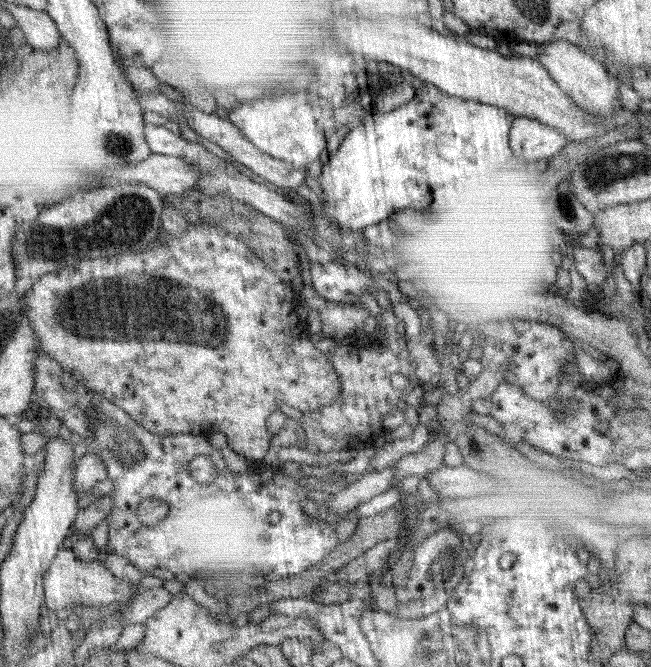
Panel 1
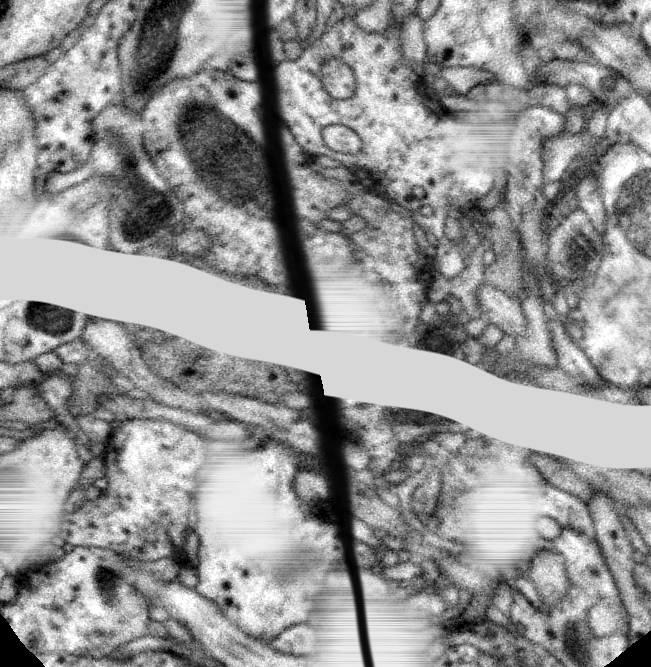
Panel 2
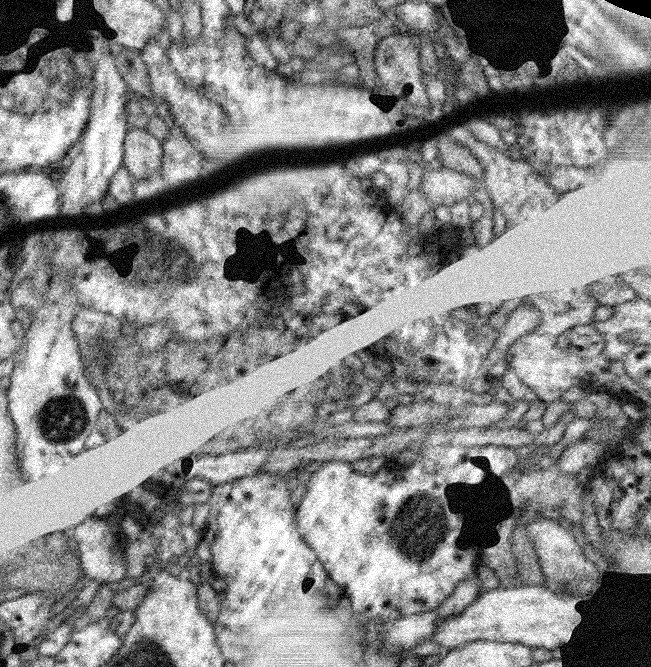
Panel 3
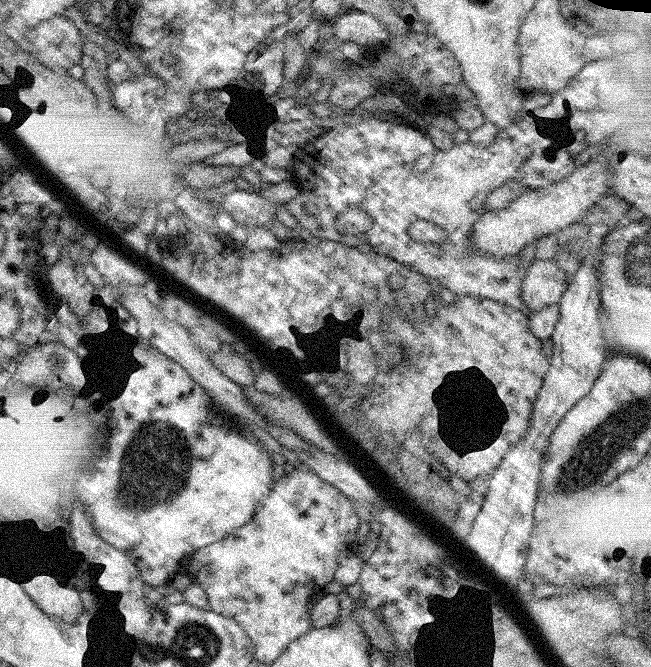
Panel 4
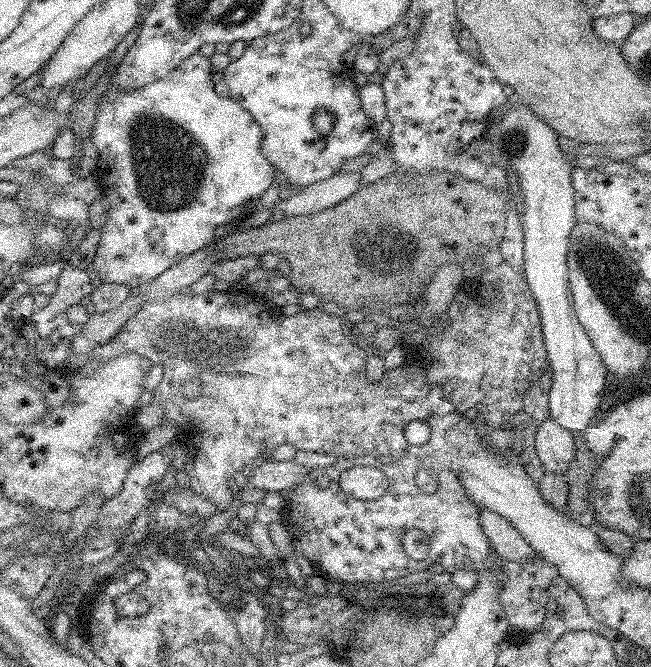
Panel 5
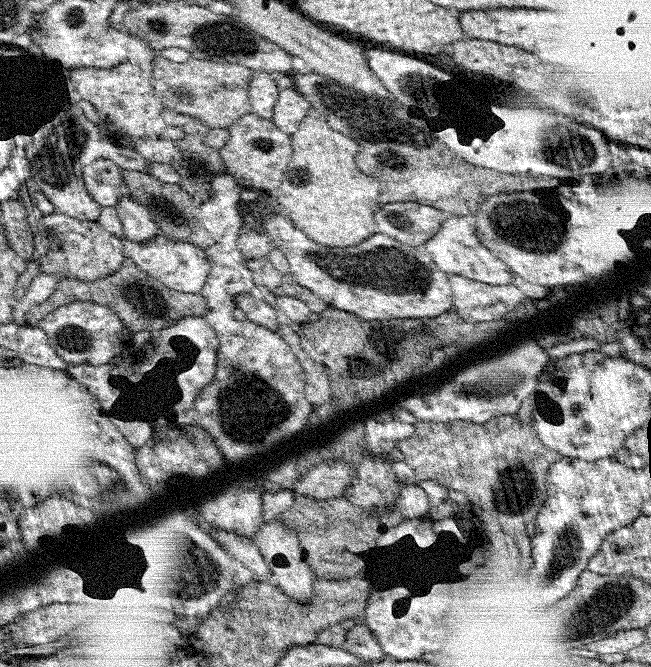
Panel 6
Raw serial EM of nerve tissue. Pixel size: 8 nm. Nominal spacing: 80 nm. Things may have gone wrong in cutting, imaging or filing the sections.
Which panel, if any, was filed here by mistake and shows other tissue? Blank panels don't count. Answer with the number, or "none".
6

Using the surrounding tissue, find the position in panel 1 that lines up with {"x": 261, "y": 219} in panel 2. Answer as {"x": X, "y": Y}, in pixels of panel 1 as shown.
{"x": 200, "y": 295}

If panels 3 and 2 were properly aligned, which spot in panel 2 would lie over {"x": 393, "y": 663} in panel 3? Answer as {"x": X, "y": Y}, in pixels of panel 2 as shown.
{"x": 192, "y": 655}

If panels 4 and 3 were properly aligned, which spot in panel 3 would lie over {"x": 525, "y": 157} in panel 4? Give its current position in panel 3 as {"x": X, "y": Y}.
{"x": 220, "y": 61}

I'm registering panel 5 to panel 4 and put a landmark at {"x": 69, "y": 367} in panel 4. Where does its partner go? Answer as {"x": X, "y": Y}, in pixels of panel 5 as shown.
{"x": 65, "y": 245}

